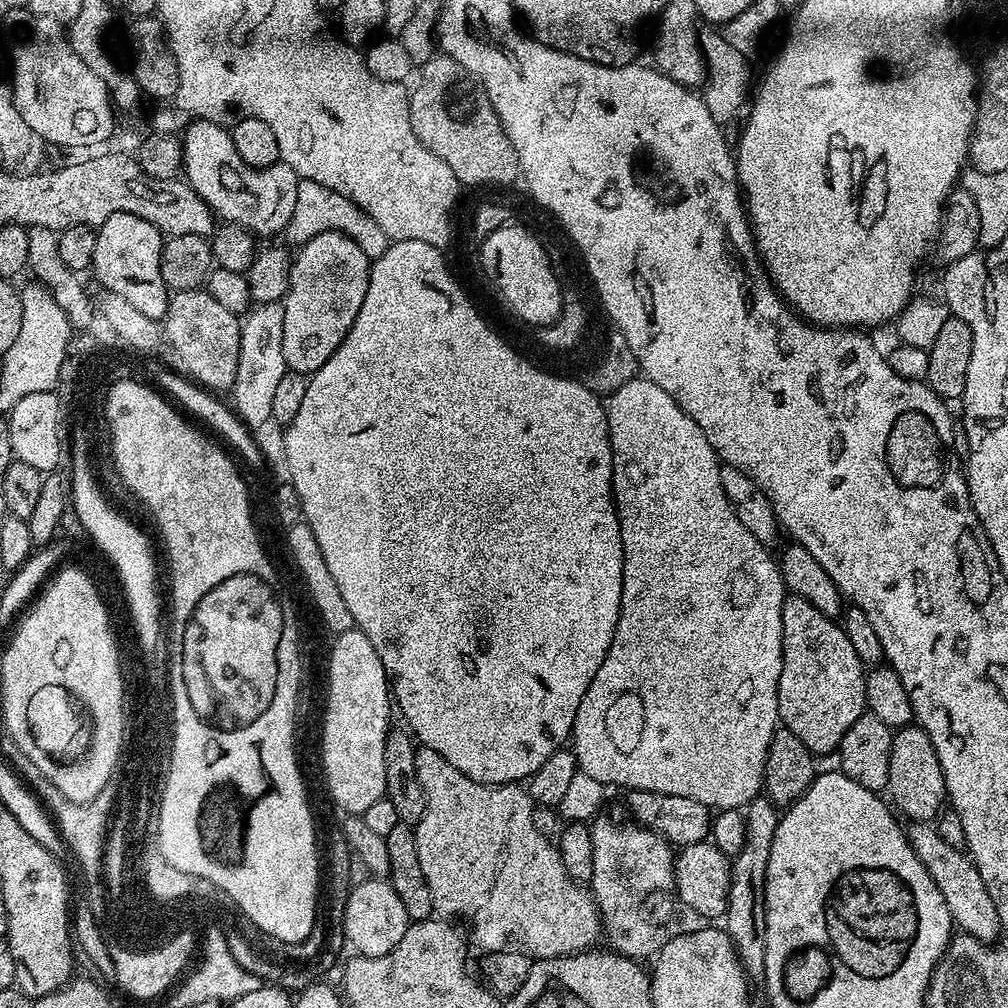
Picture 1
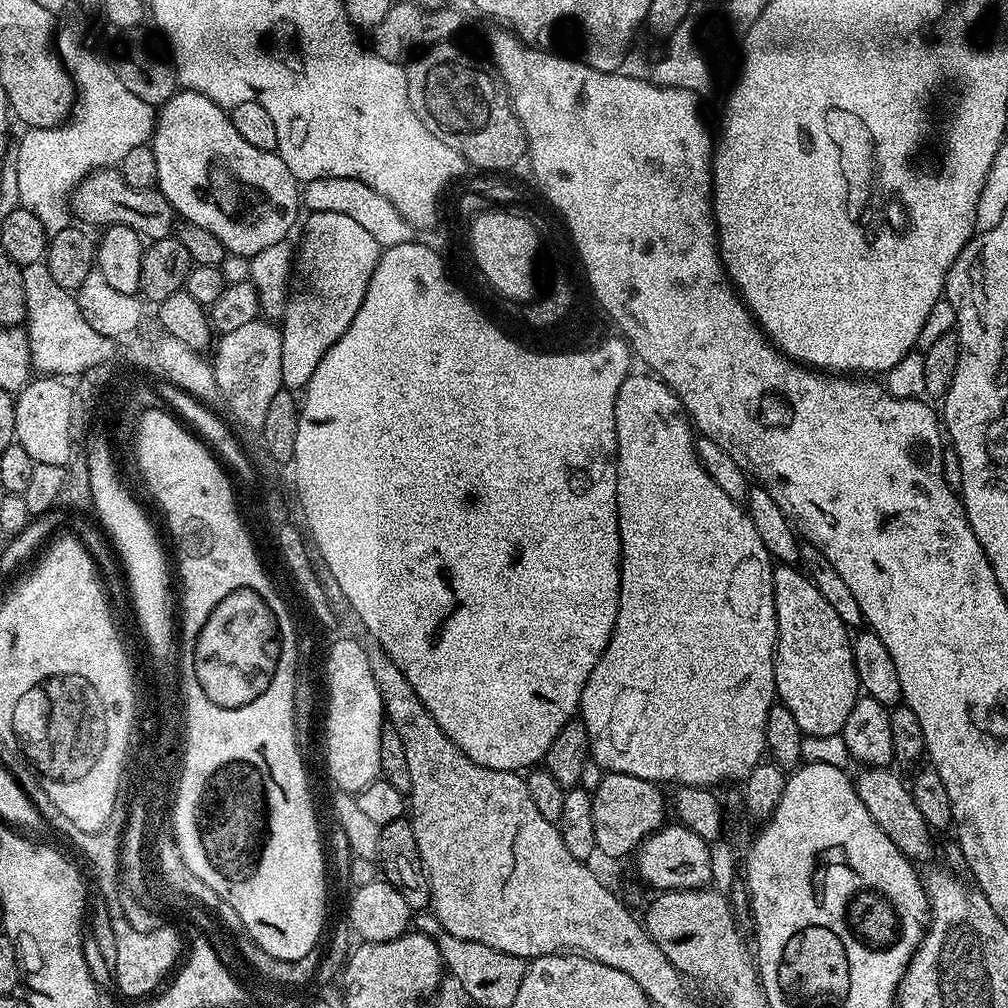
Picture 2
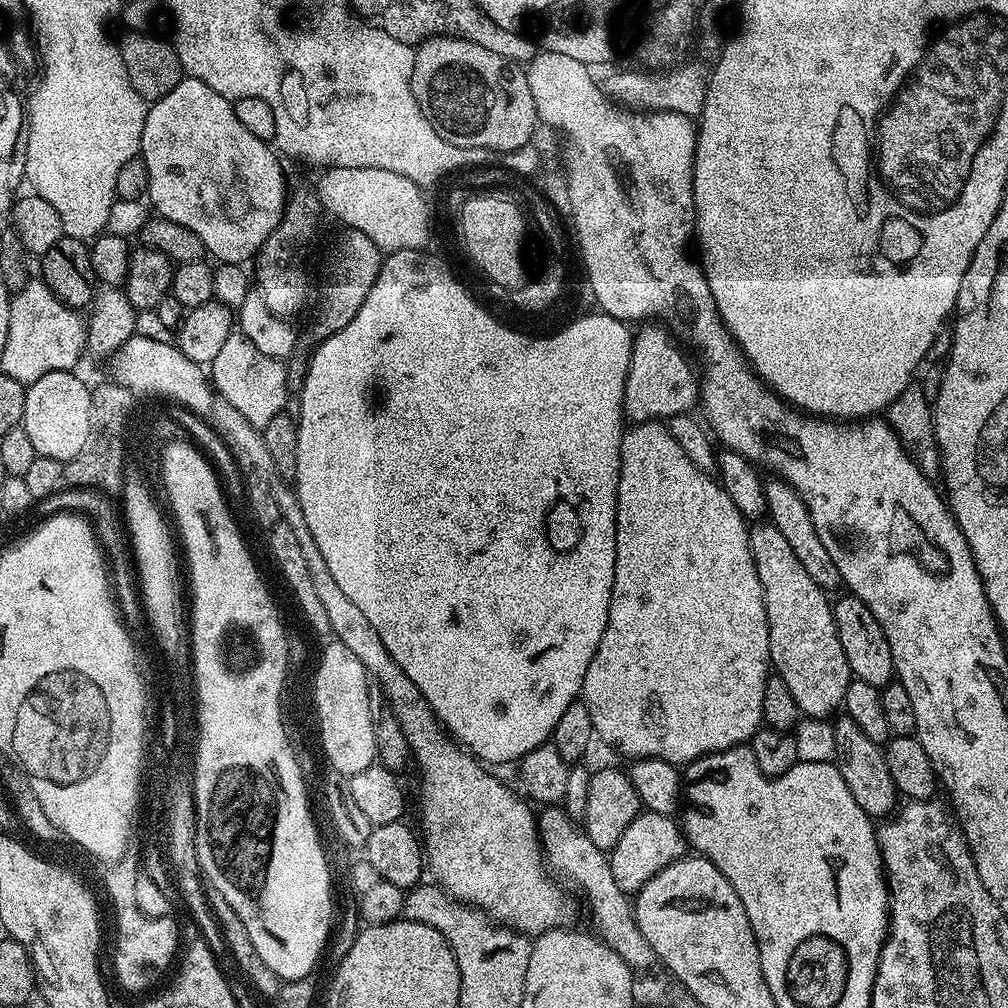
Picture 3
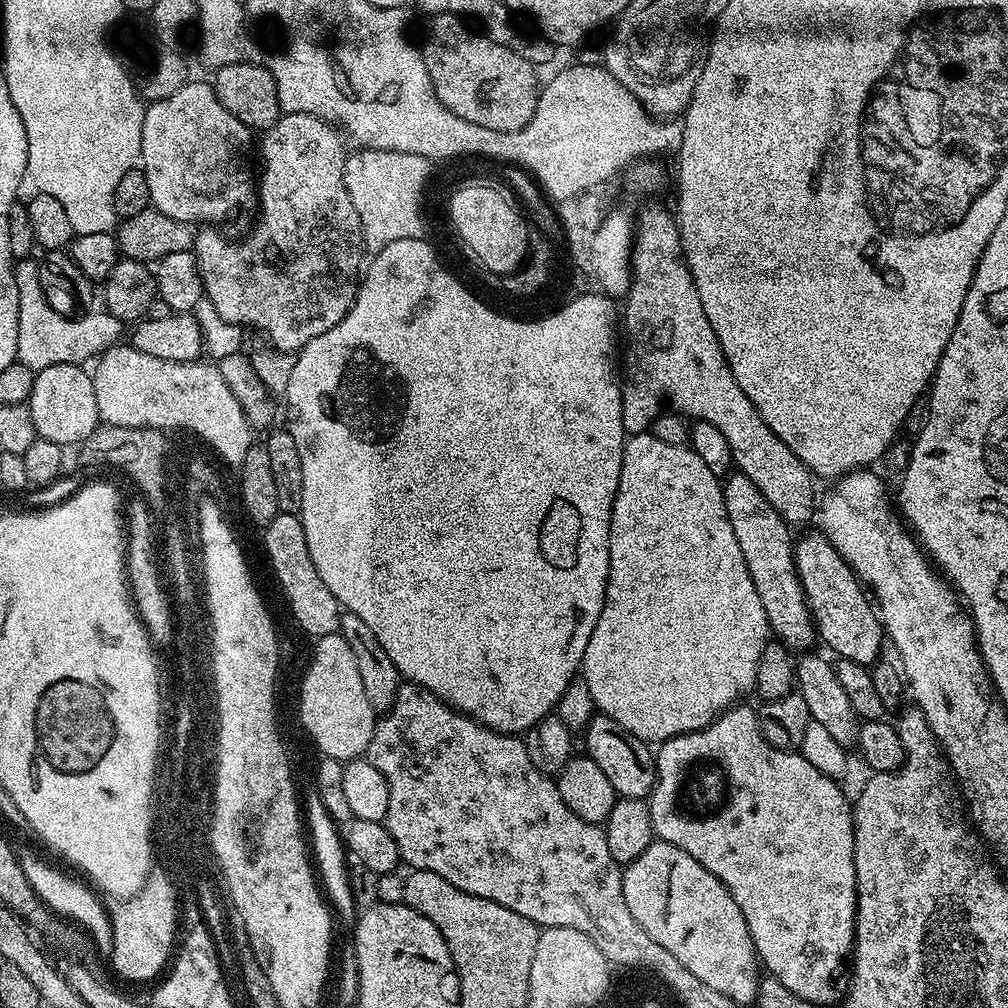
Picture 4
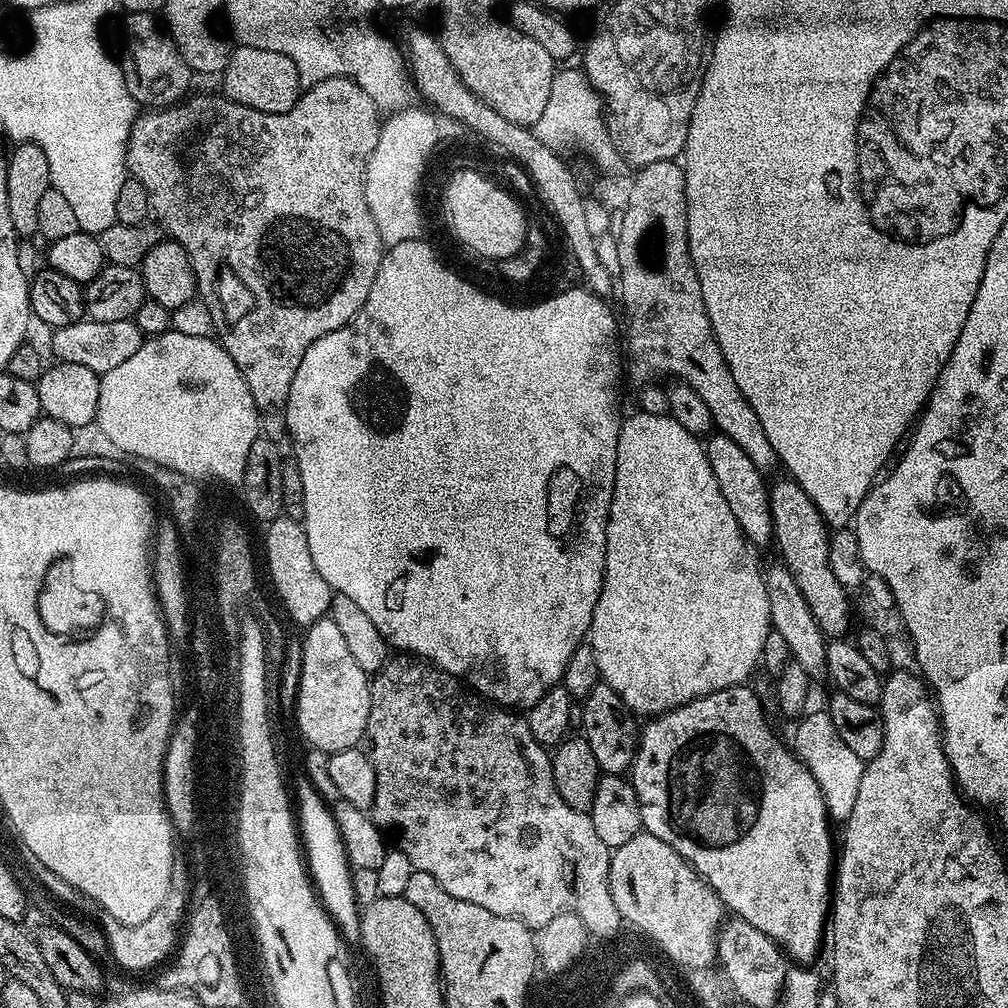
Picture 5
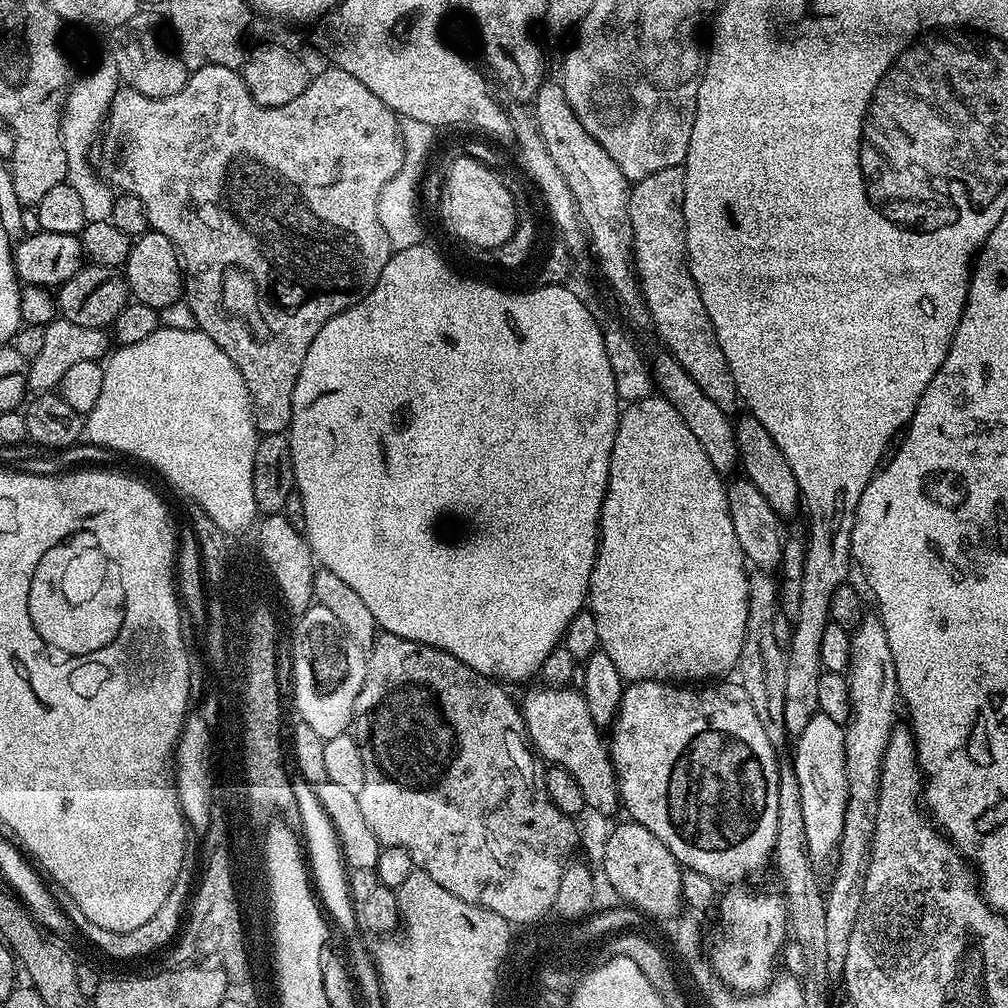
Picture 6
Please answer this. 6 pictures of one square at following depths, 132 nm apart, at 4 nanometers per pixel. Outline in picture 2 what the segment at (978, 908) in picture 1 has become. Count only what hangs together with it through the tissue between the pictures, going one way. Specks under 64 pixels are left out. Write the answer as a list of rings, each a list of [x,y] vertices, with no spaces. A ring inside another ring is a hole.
[[[891,767],[887,768],[864,768],[860,773],[855,773],[854,783],[858,798],[862,798],[862,806],[870,810],[870,818],[882,826],[886,838],[902,850],[902,854],[913,862],[928,860],[932,856],[933,829],[928,827],[926,818],[922,818],[922,810],[914,802],[909,785],[904,784],[892,773]]]

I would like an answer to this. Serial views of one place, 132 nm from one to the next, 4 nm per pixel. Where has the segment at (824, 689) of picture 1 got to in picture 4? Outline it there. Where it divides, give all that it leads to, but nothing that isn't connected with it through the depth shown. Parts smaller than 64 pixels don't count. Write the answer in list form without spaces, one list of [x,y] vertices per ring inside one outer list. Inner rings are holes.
[[[733,471],[723,481],[723,486],[726,514],[730,518],[730,526],[734,526],[734,538],[738,538],[738,546],[742,546],[742,558],[746,558],[746,570],[750,570],[754,590],[758,590],[758,598],[762,598],[771,635],[787,644],[789,649],[811,649],[808,647],[812,643],[815,645],[818,637],[812,612],[804,600],[802,582],[796,573],[793,529],[778,514],[778,510],[766,502],[762,490],[758,490],[746,474]]]

